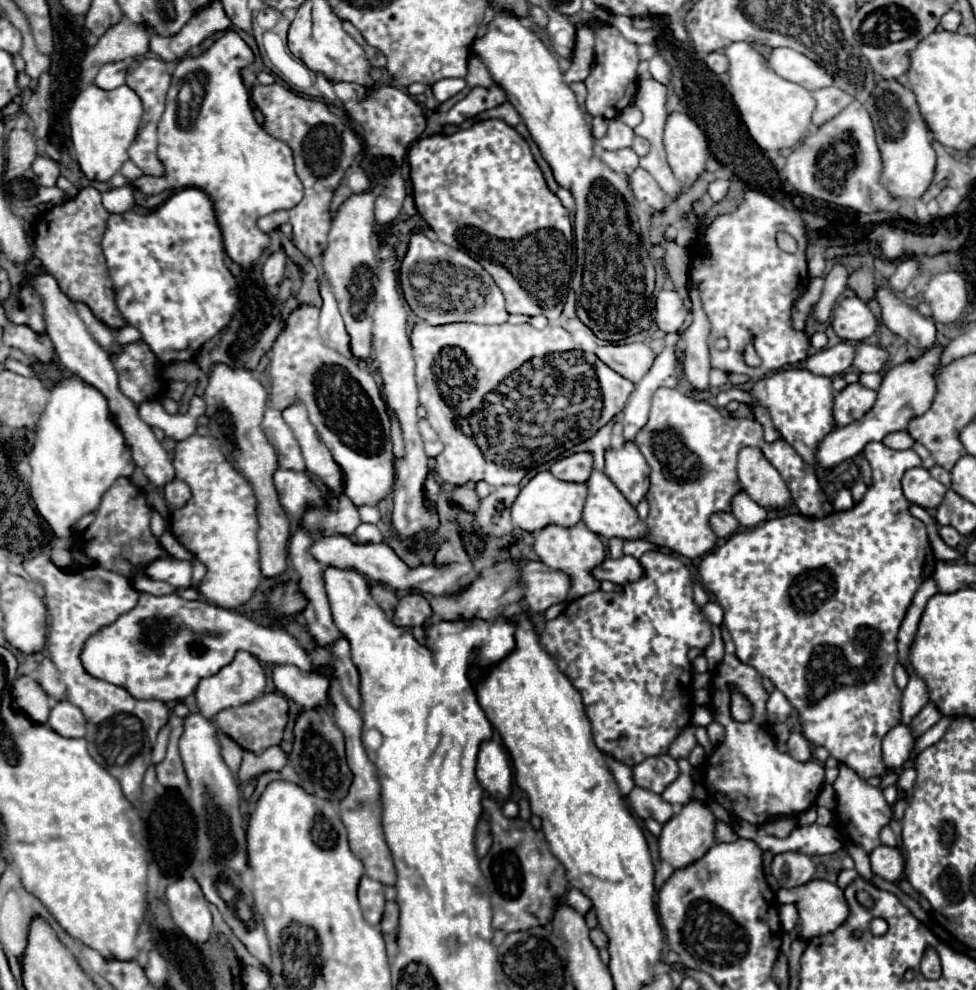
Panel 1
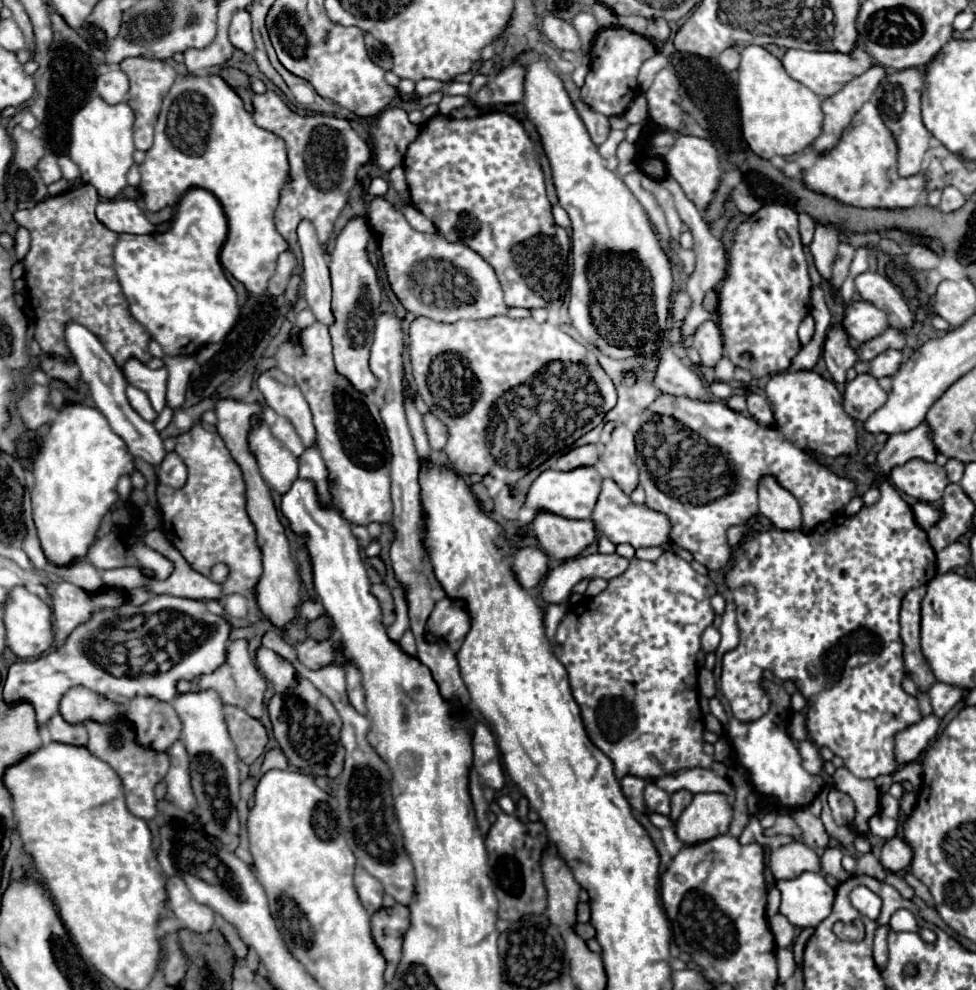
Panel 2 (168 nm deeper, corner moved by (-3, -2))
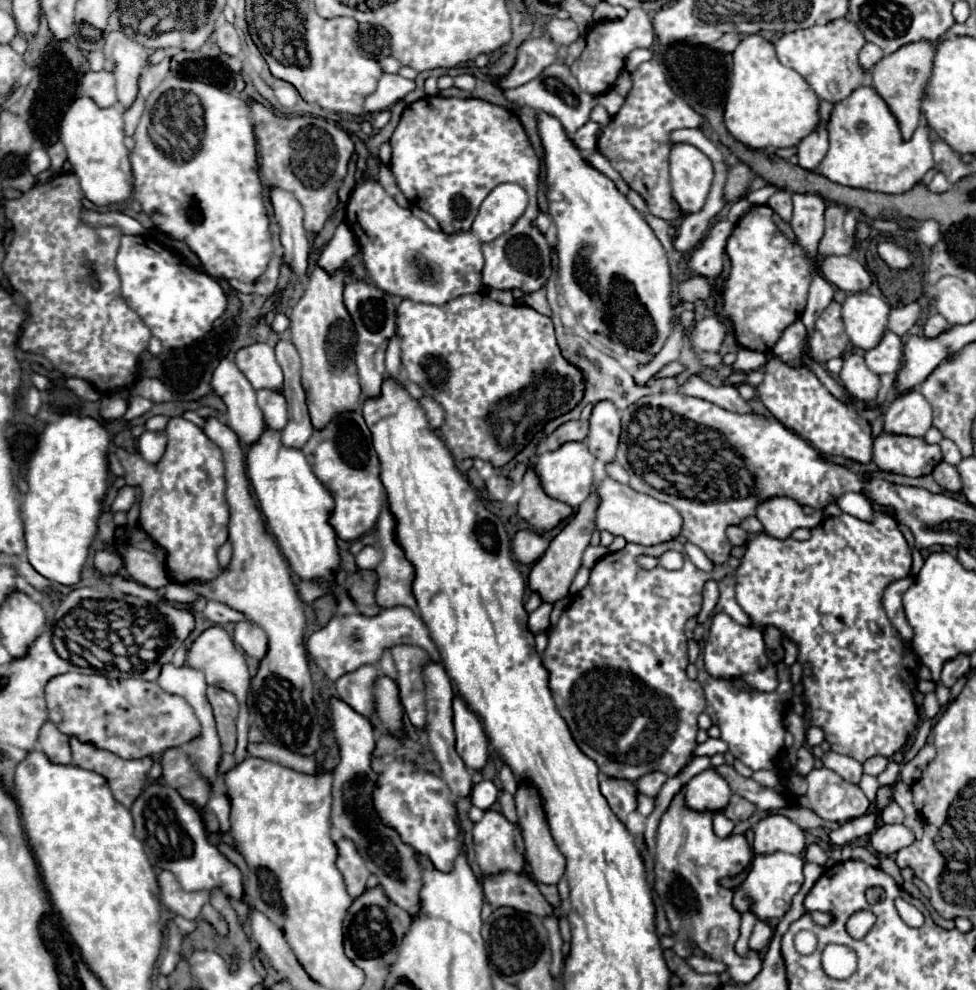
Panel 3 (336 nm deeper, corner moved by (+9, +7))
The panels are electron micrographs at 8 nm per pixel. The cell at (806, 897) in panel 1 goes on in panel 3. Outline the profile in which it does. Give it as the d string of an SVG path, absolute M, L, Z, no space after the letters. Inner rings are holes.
M776 852L772 856L756 856L750 866L746 882L740 884L738 888L734 888L736 910L738 912L754 910L754 914L760 920L782 918L784 912L788 912L792 898L802 888L802 882L804 882L802 868L804 868L804 858L800 858L800 856L792 856L792 854L784 854L784 852Z

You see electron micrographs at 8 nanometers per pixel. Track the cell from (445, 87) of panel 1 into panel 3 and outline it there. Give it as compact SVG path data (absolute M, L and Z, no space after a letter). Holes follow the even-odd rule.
M382 74L376 92L368 96L368 100L364 102L364 114L368 116L390 108L412 90L414 90L414 80L402 78L398 74Z

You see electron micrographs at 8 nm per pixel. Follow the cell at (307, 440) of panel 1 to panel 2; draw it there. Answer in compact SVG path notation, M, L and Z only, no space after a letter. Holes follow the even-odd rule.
M272 367L268 371L262 371L256 383L264 395L266 405L272 407L278 415L292 421L304 447L314 445L316 429L312 423L312 413L296 381L292 381L292 377L282 373L278 367Z

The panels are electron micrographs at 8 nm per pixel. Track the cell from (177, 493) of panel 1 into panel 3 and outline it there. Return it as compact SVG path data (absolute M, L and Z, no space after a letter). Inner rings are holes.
M144 432L138 438L138 452L150 464L158 464L166 452L166 434L164 432Z

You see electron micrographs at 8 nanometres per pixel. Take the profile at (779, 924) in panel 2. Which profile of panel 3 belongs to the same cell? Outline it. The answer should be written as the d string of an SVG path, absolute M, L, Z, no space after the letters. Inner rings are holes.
M758 920L754 930L752 930L752 936L750 936L750 948L752 950L764 950L772 940L772 928L766 920Z

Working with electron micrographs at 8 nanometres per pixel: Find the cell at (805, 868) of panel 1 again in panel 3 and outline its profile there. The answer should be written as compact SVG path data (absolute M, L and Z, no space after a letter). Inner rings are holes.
M770 814L762 818L754 828L754 852L768 856L774 852L788 852L802 856L806 850L804 832L792 824L786 816Z

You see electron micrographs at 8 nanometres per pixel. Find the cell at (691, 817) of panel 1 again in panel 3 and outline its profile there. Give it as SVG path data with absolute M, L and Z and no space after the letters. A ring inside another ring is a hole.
M714 768L696 774L684 792L684 802L690 810L696 812L720 812L728 806L732 790L728 782L716 774Z

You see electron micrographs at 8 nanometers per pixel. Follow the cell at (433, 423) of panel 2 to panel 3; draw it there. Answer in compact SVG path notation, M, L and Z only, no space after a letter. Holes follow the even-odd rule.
M422 396L422 398L418 400L418 404L424 408L430 428L432 428L432 430L438 430L438 428L442 426L442 422L444 422L444 410L442 410L432 398L428 398L428 396Z

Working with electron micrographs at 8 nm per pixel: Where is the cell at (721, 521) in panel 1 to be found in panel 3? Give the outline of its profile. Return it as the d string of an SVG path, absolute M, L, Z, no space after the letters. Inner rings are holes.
M728 526L726 536L728 536L728 540L730 540L734 546L740 546L740 544L744 544L744 540L746 540L748 534L746 534L740 526Z

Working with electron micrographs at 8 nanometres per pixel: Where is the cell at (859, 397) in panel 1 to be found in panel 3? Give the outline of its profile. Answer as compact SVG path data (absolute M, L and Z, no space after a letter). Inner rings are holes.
M852 354L844 360L842 372L840 372L840 382L846 388L846 392L860 402L874 400L880 388L880 378L866 368L864 358L860 354Z

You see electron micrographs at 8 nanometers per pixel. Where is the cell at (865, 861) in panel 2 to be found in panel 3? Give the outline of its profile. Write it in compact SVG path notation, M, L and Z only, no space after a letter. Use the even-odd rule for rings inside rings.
M854 846L852 848L852 858L854 860L862 860L862 862L866 862L866 864L870 864L870 866L878 866L878 856L870 850L870 848L866 848L866 846Z

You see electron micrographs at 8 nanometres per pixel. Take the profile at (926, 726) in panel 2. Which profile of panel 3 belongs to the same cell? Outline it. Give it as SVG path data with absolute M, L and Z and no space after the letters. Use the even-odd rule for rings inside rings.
M926 694L922 718L930 718L930 720L932 720L932 718L936 718L938 710L940 710L940 704L938 704L938 700L936 700L936 694Z

